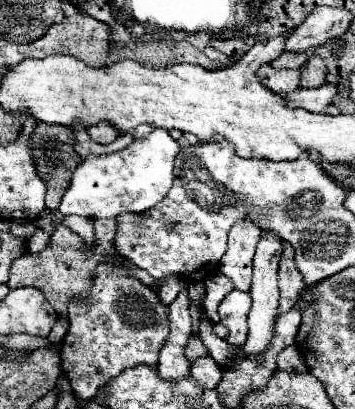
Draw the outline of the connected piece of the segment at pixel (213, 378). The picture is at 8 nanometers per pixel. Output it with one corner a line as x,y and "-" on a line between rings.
200,357
196,363
192,363
190,375
202,389
214,389
224,375
224,367
214,363
212,357

